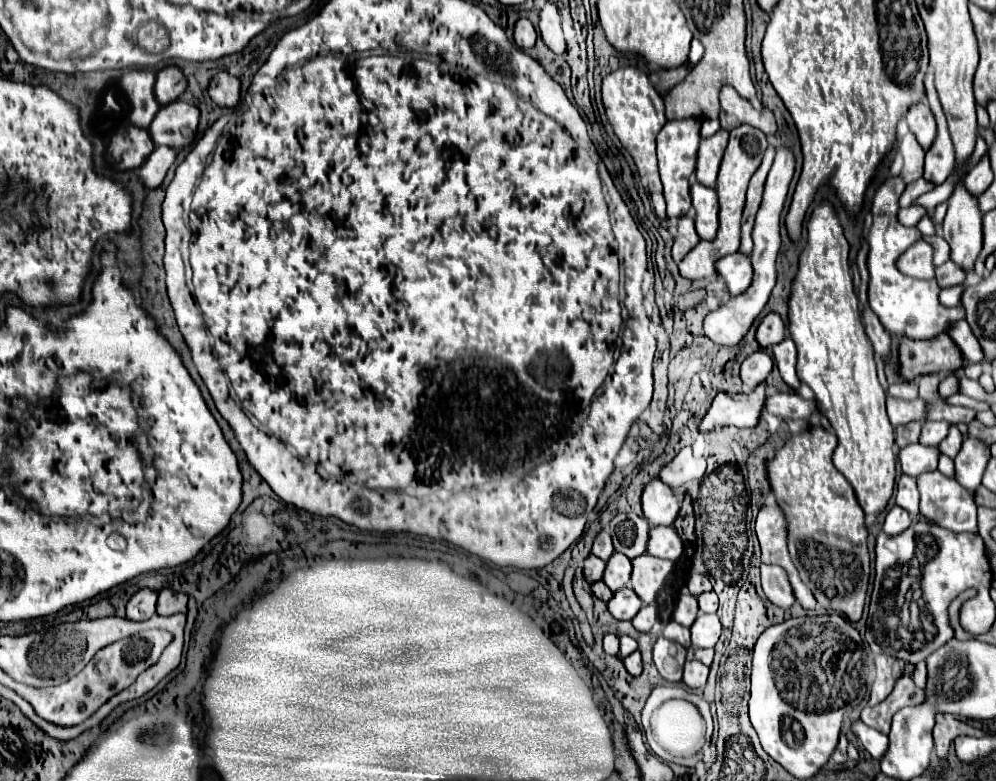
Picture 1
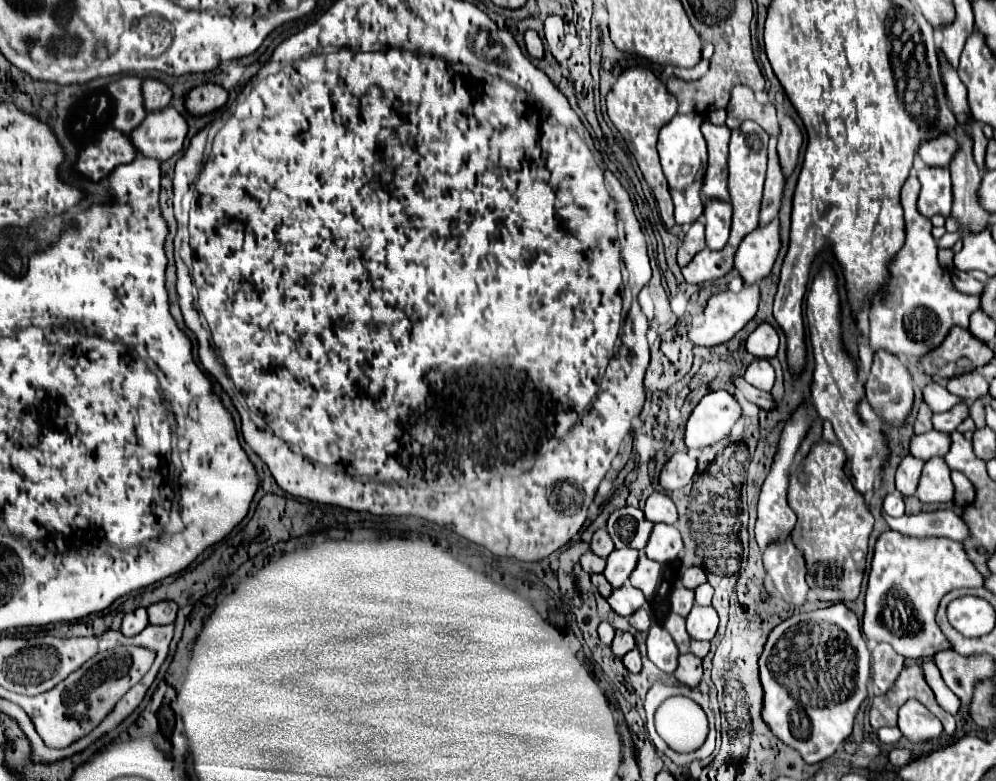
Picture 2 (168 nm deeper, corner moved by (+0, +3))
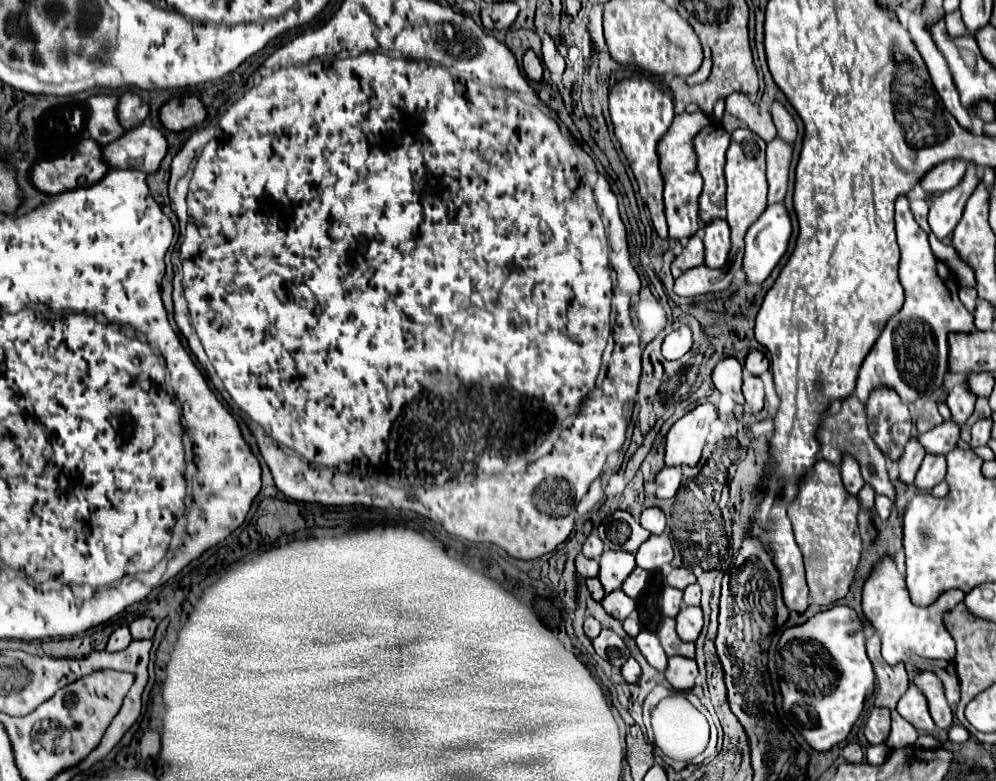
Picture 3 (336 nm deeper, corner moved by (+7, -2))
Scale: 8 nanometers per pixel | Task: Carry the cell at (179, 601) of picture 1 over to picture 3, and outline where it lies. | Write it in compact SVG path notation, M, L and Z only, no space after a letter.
M137 618L129 624L129 630L131 630L131 636L137 640L153 638L153 634L157 630L157 622L153 618Z

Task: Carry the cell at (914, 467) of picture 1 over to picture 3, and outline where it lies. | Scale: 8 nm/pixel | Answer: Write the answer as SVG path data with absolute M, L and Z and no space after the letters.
M951 420L949 422L943 422L941 426L935 426L929 432L921 434L919 436L919 444L923 444L923 448L925 448L927 454L943 456L943 454L951 452L957 446L959 430L961 428L957 424L953 424Z

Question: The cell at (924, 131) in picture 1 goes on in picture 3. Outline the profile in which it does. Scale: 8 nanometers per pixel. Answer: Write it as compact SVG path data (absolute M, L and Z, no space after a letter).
M947 160L937 164L931 168L931 172L927 172L927 176L923 176L921 186L927 194L943 194L961 182L965 168L967 164L963 160Z

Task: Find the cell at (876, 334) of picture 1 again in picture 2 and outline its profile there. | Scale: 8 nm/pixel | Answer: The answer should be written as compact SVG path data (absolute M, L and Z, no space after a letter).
M878 351L878 355L874 355L874 365L872 365L872 371L866 381L866 399L868 399L870 407L874 409L874 413L880 415L886 425L904 427L904 423L912 411L912 405L914 405L914 391L912 391L912 383L910 383L910 373L898 357L890 355L886 351Z

